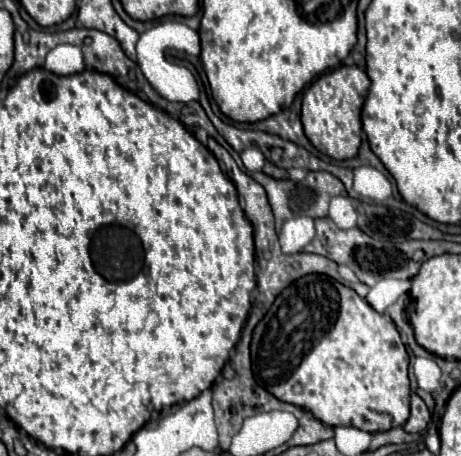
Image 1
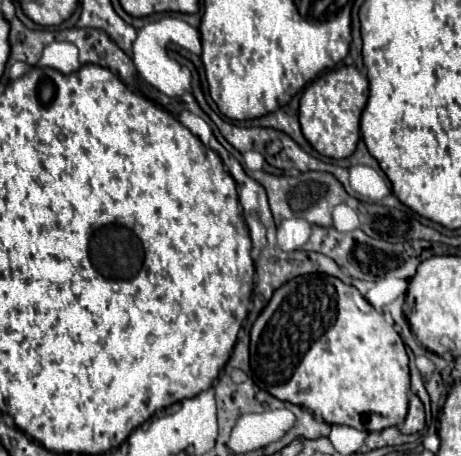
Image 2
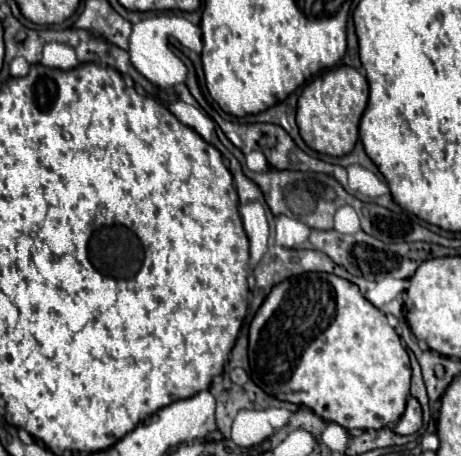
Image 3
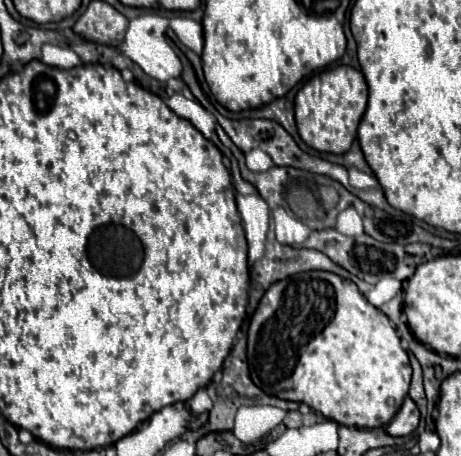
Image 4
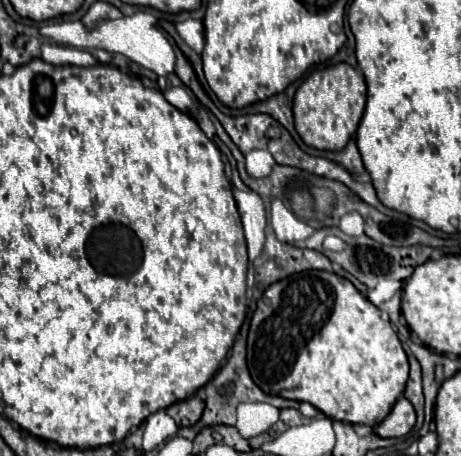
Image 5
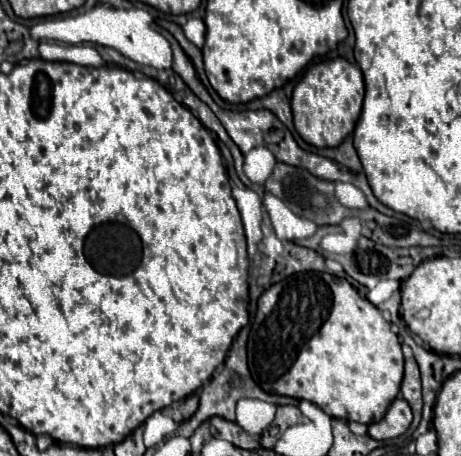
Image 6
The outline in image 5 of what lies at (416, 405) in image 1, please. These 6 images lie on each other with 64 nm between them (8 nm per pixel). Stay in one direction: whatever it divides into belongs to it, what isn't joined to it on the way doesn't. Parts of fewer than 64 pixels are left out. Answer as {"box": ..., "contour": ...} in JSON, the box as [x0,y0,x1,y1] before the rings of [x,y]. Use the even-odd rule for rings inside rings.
{"box":[374,396,416,438],"contour":[[[400,396],[394,408],[390,410],[390,414],[380,424],[374,426],[374,434],[378,434],[380,438],[398,438],[408,434],[414,422],[416,422],[416,414],[412,404],[404,396]]]}

